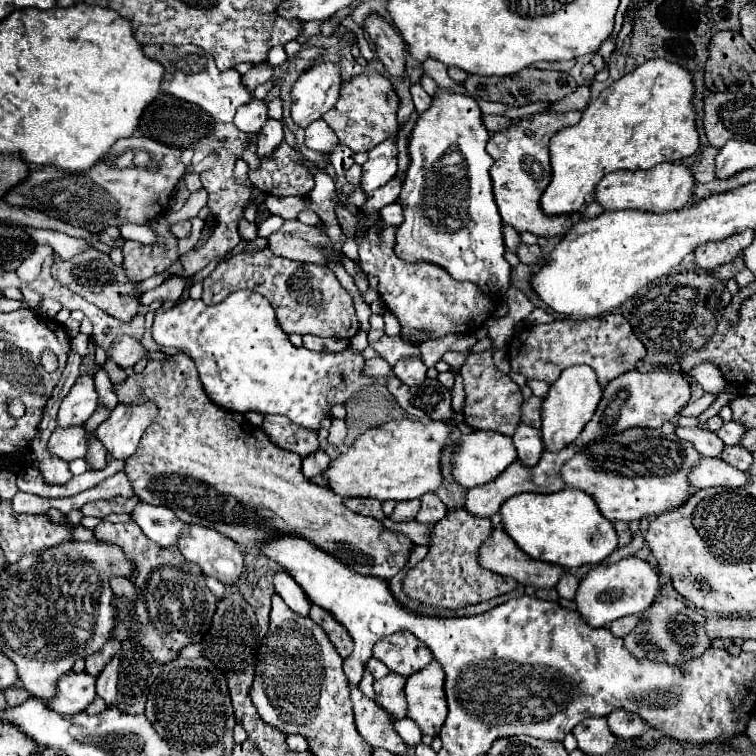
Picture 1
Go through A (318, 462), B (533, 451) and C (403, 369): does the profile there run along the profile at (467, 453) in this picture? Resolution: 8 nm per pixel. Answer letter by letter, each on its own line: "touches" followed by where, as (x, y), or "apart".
A: apart
B: touches (514, 446)
C: apart

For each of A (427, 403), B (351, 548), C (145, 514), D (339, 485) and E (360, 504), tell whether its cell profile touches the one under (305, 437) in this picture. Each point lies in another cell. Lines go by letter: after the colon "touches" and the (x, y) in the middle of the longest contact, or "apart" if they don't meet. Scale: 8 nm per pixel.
A: apart
B: touches (278, 445)
C: apart
D: apart
E: apart

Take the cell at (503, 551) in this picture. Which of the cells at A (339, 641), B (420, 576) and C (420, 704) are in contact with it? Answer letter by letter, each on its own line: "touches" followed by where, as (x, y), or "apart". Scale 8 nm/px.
A: apart
B: touches (488, 568)
C: apart

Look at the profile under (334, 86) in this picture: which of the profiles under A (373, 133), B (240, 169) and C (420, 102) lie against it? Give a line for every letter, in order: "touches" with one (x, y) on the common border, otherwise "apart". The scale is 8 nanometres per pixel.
A: touches (336, 101)
B: apart
C: apart

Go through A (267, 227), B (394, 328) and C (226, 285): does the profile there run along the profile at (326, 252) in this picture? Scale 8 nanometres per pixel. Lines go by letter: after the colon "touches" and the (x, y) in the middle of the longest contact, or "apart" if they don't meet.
A: touches (277, 230)
B: apart
C: touches (295, 260)

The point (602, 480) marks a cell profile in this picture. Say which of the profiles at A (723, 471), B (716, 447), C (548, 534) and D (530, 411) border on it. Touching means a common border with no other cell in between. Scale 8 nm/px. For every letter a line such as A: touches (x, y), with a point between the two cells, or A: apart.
A: touches (689, 474)
B: touches (690, 442)
C: touches (594, 502)
D: apart

